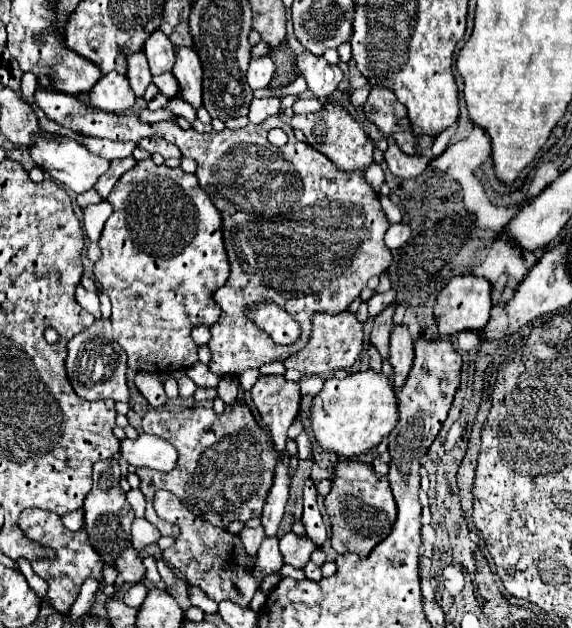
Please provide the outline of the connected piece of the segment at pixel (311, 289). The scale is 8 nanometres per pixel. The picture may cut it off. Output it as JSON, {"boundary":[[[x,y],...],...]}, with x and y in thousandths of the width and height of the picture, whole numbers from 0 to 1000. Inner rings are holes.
{"boundary":[[[65,143],[58,153],[58,166],[75,175],[82,188],[93,194],[145,213],[145,217],[170,217],[170,220],[191,220],[191,223],[229,223],[243,226],[253,217],[274,213],[288,223],[302,226],[320,248],[341,252],[348,261],[341,280],[348,283],[348,296],[365,309],[376,331],[386,338],[390,357],[390,389],[397,398],[404,436],[390,459],[376,465],[376,481],[386,487],[383,510],[369,519],[369,576],[362,580],[372,596],[393,599],[393,596],[425,596],[432,586],[456,586],[470,576],[495,576],[512,561],[526,557],[544,532],[544,506],[551,497],[575,497],[593,500],[603,494],[642,455],[642,446],[649,439],[663,439],[670,430],[684,420],[684,401],[677,398],[670,376],[680,363],[680,354],[666,334],[663,312],[652,306],[652,299],[638,290],[631,274],[593,274],[565,245],[558,245],[551,236],[544,236],[533,226],[523,226],[512,217],[509,201],[488,191],[488,185],[467,188],[460,197],[432,197],[421,207],[400,207],[390,210],[365,210],[348,213],[337,204],[316,207],[309,194],[274,194],[274,197],[250,197],[236,182],[187,182],[180,175],[166,175],[159,169],[145,169],[128,153],[114,150],[93,150],[86,143]],[[474,204],[491,204],[505,217],[505,226],[495,236],[481,236],[467,223],[467,210]],[[460,481],[484,481],[495,494],[502,494],[512,506],[519,506],[526,519],[526,535],[516,551],[481,551],[460,525],[453,525],[446,516],[439,516],[432,494],[446,484]]]}

